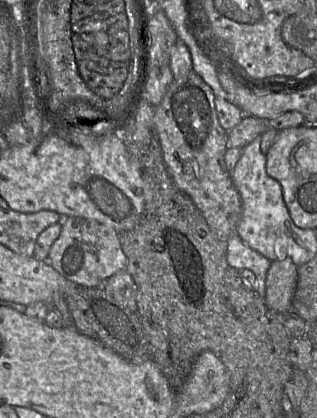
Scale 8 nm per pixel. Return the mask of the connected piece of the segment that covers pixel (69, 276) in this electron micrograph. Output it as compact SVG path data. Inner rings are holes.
M63 217L62 231L52 244L47 262L67 281L83 287L100 287L110 276L125 270L127 258L122 251L119 233L92 219Z

